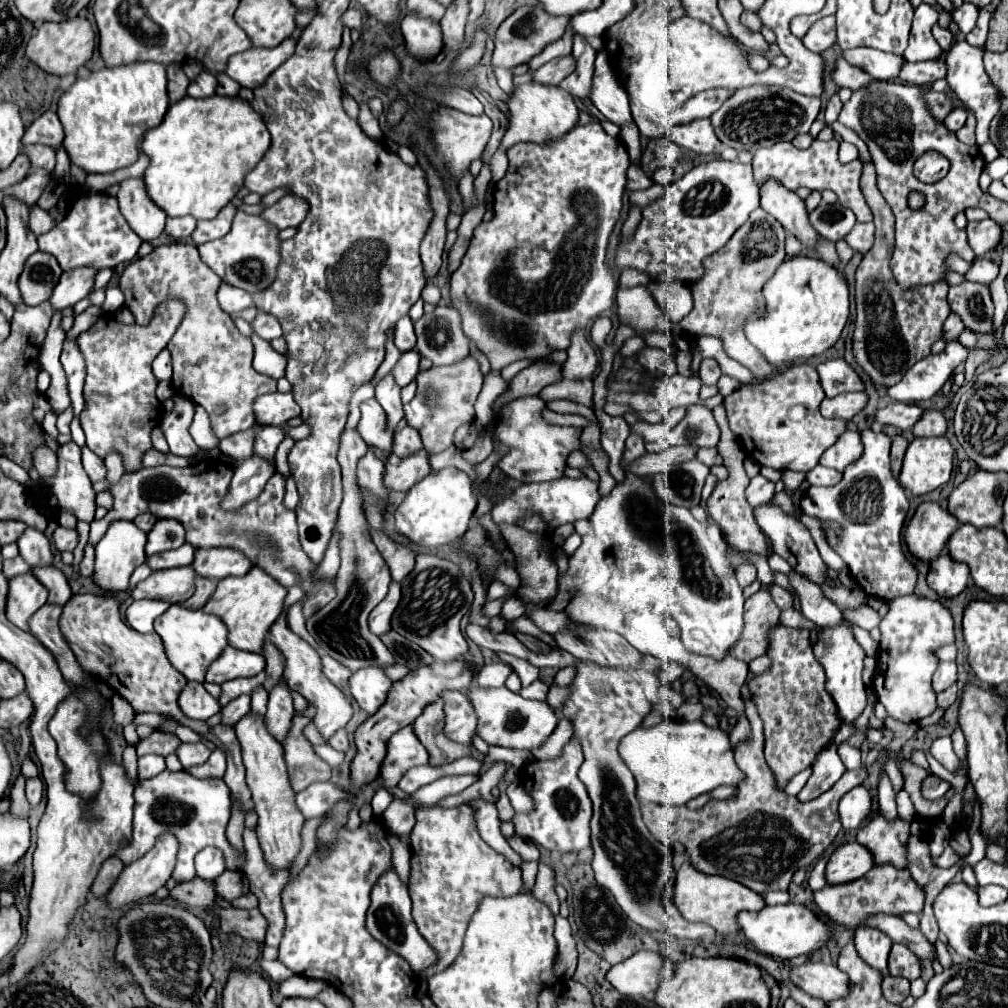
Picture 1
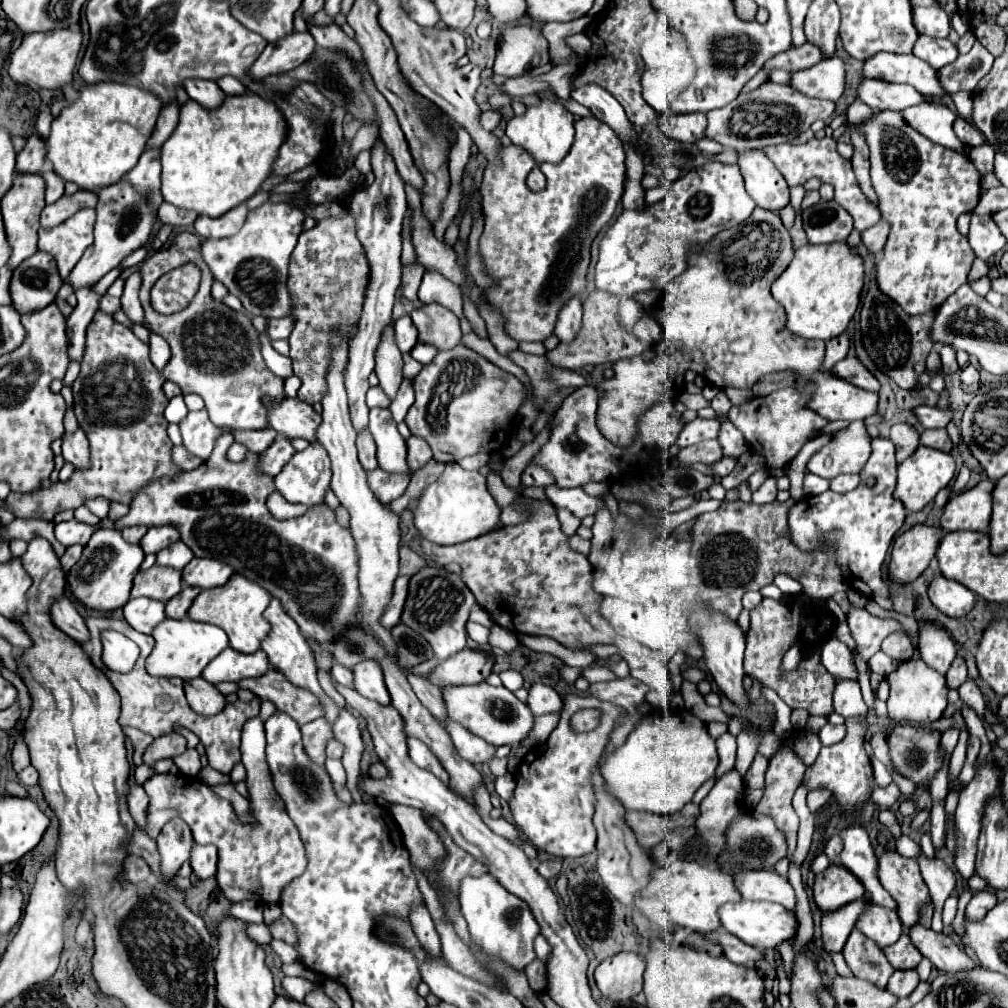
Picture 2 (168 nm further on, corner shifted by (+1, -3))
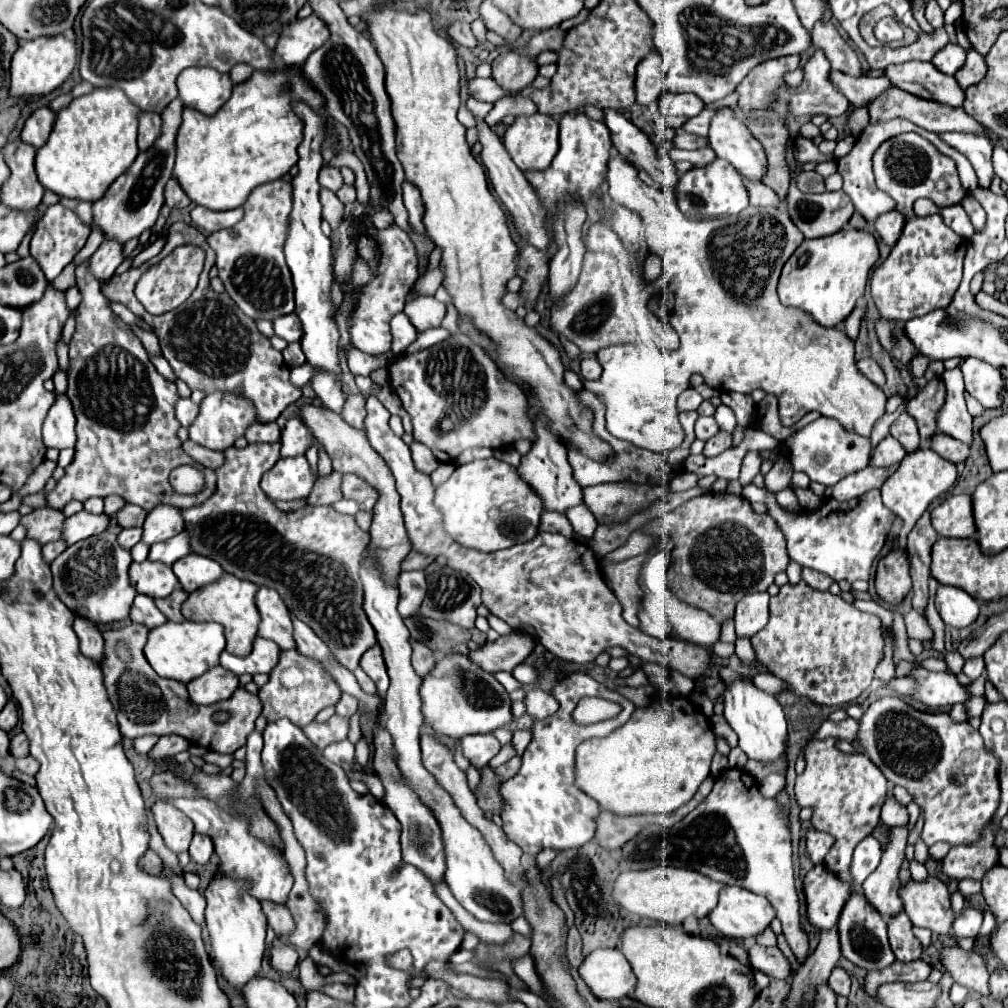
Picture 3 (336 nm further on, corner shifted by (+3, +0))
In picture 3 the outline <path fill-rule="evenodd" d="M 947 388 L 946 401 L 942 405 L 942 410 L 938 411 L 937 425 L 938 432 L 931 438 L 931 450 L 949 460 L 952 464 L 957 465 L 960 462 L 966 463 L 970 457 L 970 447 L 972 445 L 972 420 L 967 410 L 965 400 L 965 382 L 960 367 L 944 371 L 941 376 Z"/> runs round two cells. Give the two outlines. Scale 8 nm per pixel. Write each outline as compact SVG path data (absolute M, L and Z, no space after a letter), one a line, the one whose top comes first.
M960 367L944 371L941 376L947 388L946 401L938 411L938 432L959 442L972 445L972 420L965 400L965 382Z
M937 432L931 438L931 450L954 465L960 464L960 462L966 463L970 457L970 447L967 444L955 440L947 434L942 434L942 432Z

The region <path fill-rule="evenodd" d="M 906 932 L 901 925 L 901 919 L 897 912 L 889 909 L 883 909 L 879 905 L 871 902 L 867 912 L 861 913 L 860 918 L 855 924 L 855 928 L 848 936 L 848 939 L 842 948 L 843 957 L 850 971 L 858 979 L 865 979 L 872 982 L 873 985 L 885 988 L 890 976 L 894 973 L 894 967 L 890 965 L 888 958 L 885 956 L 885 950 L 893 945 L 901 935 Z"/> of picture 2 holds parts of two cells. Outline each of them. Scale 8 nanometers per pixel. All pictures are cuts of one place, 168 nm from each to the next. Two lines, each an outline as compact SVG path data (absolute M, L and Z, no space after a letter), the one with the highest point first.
M873 902L867 912L861 913L855 929L861 931L883 951L887 950L888 946L893 945L906 932L897 912L883 909Z
M853 928L842 948L842 953L855 977L872 982L880 989L886 987L890 976L895 971L886 958L885 952L858 929Z

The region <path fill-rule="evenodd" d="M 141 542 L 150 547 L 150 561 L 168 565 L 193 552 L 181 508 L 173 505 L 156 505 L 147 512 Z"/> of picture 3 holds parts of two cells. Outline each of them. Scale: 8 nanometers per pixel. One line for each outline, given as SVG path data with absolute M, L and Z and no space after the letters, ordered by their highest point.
M156 505L147 512L143 523L141 542L149 547L169 540L185 530L181 508L173 505Z
M185 529L181 534L177 534L169 540L150 546L148 559L173 565L177 560L192 552L190 537Z

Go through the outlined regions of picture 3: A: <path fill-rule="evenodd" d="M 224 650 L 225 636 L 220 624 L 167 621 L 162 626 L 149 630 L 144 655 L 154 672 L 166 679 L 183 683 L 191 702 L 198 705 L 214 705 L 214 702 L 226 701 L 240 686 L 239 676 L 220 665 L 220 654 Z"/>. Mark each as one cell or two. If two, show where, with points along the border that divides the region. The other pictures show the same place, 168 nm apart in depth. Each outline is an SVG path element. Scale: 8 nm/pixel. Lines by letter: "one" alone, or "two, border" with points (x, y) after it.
A: two, border (219, 665), (214, 665), (192, 678), (186, 685)

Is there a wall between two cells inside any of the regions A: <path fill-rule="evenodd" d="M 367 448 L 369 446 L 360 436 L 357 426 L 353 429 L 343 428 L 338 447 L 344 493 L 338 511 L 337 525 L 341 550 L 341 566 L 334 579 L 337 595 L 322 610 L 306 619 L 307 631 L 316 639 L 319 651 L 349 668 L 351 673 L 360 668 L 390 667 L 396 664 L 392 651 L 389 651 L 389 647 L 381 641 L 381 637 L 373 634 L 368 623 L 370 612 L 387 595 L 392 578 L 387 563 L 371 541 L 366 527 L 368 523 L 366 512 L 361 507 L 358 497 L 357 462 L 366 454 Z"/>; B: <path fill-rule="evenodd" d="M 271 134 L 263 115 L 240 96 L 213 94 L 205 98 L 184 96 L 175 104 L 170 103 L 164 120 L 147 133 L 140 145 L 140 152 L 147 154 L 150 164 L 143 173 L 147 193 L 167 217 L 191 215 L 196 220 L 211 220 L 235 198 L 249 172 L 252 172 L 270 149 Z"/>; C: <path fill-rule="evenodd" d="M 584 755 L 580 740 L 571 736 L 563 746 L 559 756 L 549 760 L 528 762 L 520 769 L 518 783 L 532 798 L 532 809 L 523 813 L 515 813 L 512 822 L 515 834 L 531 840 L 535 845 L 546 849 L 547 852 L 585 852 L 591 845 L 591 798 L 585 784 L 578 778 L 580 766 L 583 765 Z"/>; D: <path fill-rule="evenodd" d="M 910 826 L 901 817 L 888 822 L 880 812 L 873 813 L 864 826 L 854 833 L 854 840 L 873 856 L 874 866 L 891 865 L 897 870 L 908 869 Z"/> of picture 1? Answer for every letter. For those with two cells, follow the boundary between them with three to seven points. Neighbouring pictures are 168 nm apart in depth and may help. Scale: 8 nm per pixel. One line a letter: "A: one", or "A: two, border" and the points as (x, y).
A: one
B: one
C: one
D: one

